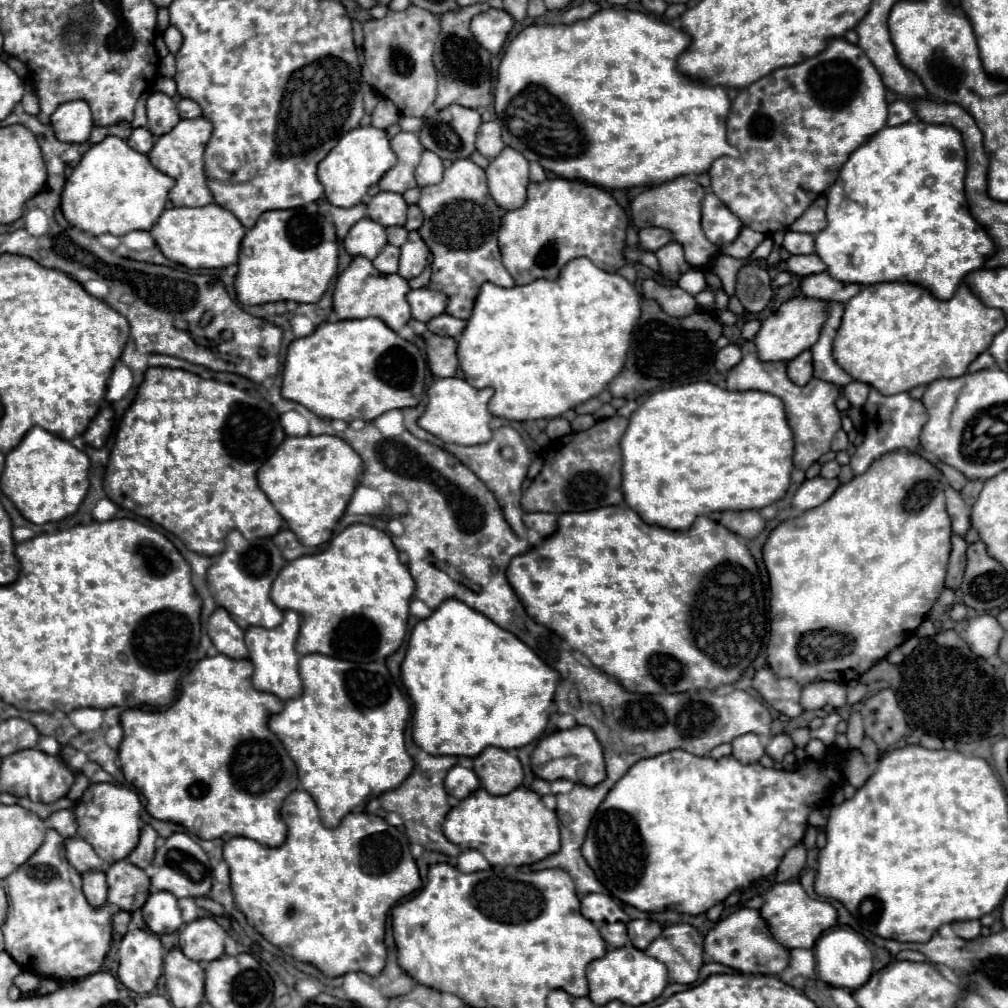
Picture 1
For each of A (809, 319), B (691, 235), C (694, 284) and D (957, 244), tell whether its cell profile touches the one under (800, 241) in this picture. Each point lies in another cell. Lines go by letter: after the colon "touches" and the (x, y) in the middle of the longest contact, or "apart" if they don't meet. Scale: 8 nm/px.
A: apart
B: apart
C: apart
D: touches (814, 243)

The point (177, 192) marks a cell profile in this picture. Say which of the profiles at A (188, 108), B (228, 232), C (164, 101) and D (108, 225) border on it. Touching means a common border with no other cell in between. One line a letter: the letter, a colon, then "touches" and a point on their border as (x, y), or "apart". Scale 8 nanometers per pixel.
A: touches (192, 118)
B: touches (194, 206)
C: touches (169, 130)
D: touches (163, 173)

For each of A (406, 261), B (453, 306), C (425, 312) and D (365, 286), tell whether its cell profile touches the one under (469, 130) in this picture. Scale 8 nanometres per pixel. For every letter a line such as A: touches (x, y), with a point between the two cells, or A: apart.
A: apart
B: touches (457, 159)
C: apart
D: apart

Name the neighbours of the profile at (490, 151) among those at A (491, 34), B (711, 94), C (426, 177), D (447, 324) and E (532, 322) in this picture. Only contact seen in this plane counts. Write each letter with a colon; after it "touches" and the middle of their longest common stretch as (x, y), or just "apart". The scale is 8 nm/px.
A: apart
B: touches (500, 130)
C: apart
D: apart
E: apart

